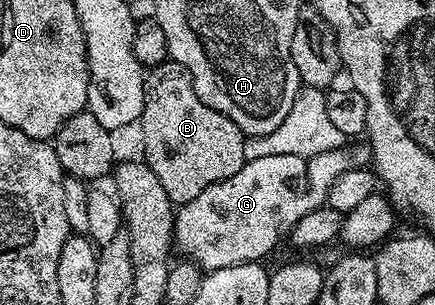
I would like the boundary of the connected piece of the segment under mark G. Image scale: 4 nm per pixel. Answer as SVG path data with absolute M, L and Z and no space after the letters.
M348 142L342 148L335 148L317 156L305 157L298 154L270 154L266 158L249 160L244 163L238 174L230 174L222 182L214 182L214 186L206 186L198 198L179 205L175 209L172 222L171 243L181 253L181 257L190 258L192 263L199 264L201 269L213 272L226 266L260 262L276 248L280 239L287 237L298 218L310 214L310 210L325 207L330 194L330 186L334 186L334 178L346 170L367 168L372 162L372 147L366 142Z

